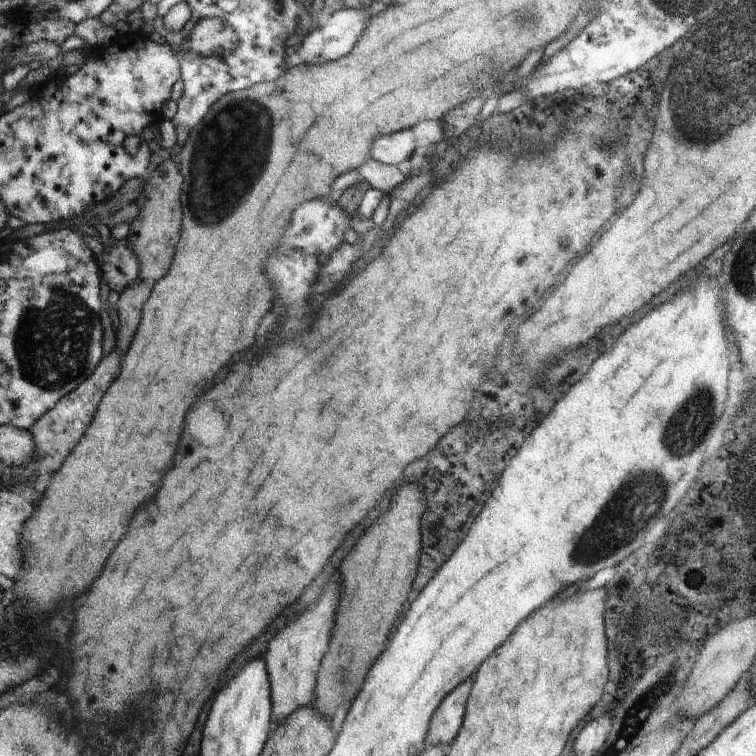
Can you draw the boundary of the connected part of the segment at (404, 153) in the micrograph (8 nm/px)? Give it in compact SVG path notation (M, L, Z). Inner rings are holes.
M402 130L396 134L388 134L374 142L374 158L384 164L402 164L404 160L410 159L414 152L414 134L412 130Z

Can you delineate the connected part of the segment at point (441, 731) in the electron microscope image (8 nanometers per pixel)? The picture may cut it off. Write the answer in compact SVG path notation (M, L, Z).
M466 680L462 686L458 685L440 704L440 708L433 714L432 726L430 726L430 742L426 746L448 746L454 742L462 718L464 718L464 706L470 696L472 682Z

